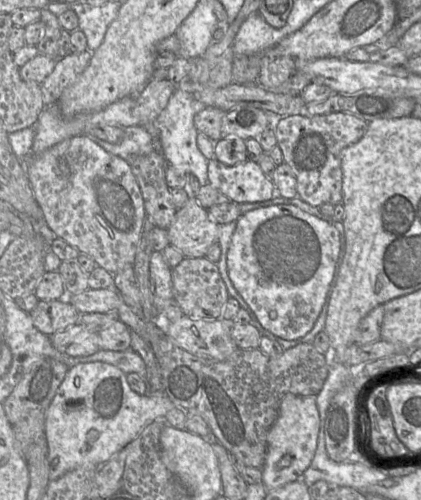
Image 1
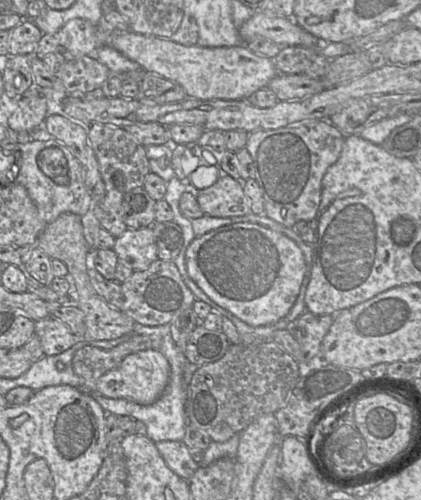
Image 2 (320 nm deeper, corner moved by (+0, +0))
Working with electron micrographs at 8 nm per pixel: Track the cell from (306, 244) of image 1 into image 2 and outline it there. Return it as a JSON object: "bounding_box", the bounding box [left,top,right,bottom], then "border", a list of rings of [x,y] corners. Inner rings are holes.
{"bounding_box":[185,222,312,325],"border":[[[241,222],[221,226],[193,239],[185,250],[189,277],[217,305],[252,325],[268,325],[287,316],[299,295],[307,270],[311,270],[312,250],[302,241],[256,223]]]}

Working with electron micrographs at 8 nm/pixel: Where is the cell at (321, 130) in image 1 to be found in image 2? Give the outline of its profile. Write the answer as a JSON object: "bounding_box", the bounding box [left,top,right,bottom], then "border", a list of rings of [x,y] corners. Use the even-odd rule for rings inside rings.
{"bounding_box":[245,119,345,228],"border":[[[325,119],[251,133],[245,149],[253,161],[253,178],[262,191],[264,214],[287,228],[299,221],[315,219],[321,201],[323,176],[338,159],[344,142],[345,135]]]}

